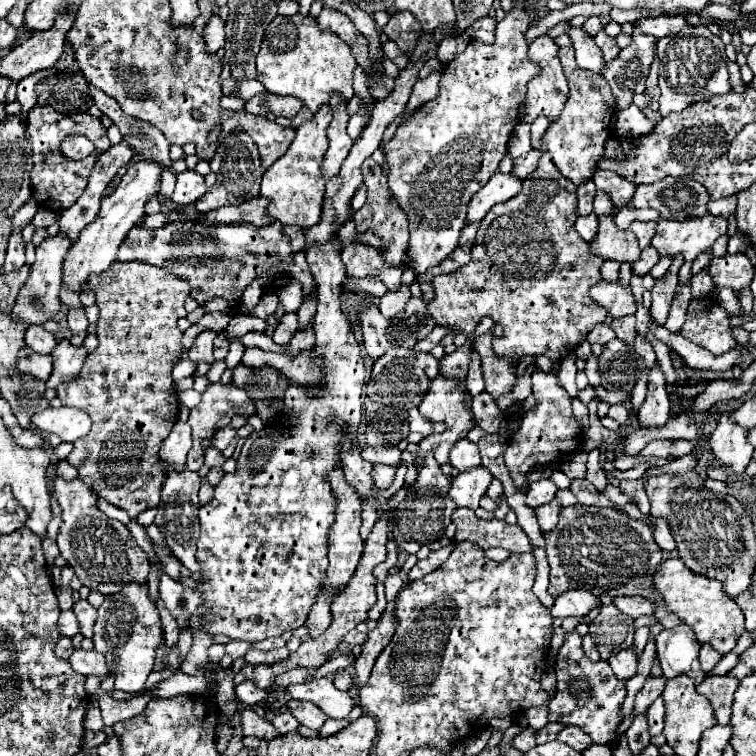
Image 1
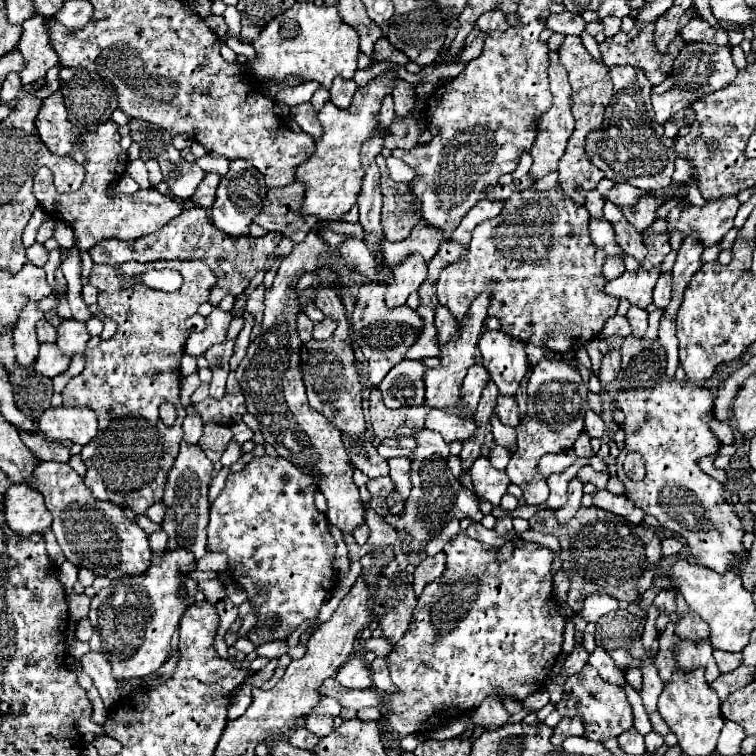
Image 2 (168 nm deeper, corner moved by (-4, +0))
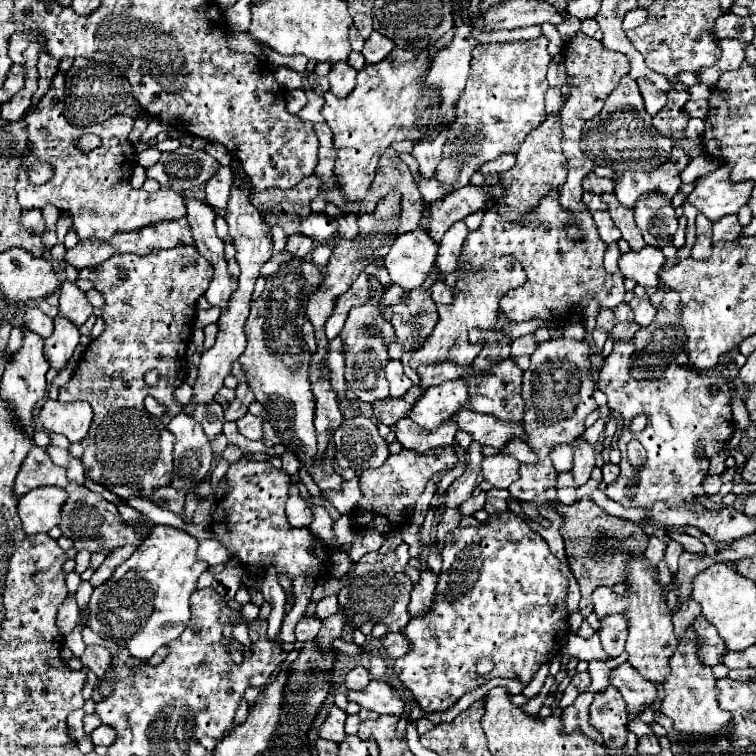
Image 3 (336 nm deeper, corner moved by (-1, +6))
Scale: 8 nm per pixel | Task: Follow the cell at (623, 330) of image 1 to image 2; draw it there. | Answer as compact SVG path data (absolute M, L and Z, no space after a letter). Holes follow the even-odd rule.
M632 306L628 310L626 318L628 318L630 326L632 326L632 334L638 336L638 338L642 338L646 334L646 328L648 328L648 312L642 310L642 308L638 308L638 306Z

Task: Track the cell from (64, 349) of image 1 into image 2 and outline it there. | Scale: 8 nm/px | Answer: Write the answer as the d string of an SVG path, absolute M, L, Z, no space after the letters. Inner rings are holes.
M74 318L60 322L56 344L62 348L62 352L82 352L88 340L90 340L90 334L84 322L74 320Z

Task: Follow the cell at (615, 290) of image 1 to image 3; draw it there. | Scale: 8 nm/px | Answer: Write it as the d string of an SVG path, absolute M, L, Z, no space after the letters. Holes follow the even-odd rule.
M643 246L639 252L627 252L619 258L619 272L623 278L635 280L637 286L649 288L657 284L657 272L665 264L665 256L659 248Z

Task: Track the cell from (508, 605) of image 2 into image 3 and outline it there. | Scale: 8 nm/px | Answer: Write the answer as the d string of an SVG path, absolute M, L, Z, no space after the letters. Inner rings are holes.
M513 512L491 514L487 526L457 528L447 534L443 548L443 568L437 580L431 610L415 616L405 626L403 634L409 640L409 652L395 660L393 674L409 688L423 712L443 712L453 706L463 694L485 684L493 676L517 678L527 686L543 664L567 642L567 578L559 570L559 558L549 550L549 544L533 532L525 520ZM489 658L495 668L489 674L477 674L477 660Z

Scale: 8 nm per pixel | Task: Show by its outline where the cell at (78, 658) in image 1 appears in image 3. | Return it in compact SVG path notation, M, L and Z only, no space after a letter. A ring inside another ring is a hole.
M87 646L81 662L87 670L97 674L97 688L101 688L101 684L105 682L105 674L111 668L111 654L105 646Z

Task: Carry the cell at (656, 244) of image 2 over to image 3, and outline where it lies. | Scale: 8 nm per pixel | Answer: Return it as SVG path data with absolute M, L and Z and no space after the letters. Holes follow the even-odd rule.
M661 194L647 196L637 202L635 222L645 238L645 244L655 248L669 244L677 230L677 218L671 200Z

